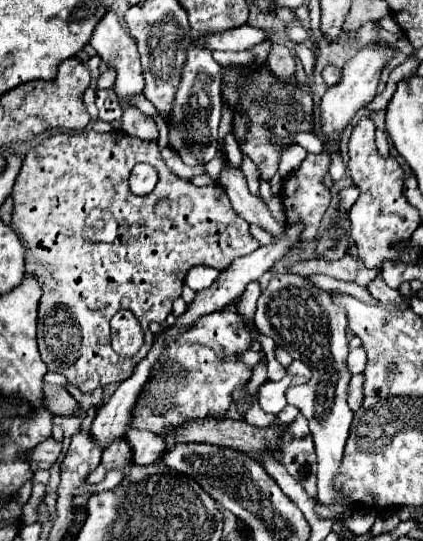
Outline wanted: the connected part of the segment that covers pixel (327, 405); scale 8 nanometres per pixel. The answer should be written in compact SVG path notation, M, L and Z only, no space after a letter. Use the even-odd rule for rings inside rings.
M279 275L271 279L269 287L257 301L255 325L277 345L287 349L293 359L299 357L313 371L313 377L305 385L291 385L285 391L285 397L287 403L297 405L297 409L309 421L319 465L317 501L321 505L335 505L335 501L339 501L343 495L339 489L335 489L335 473L339 471L339 461L343 461L343 449L353 421L353 411L347 405L347 385L351 381L351 371L345 363L349 355L345 313L333 305L325 291L311 287L303 277Z

